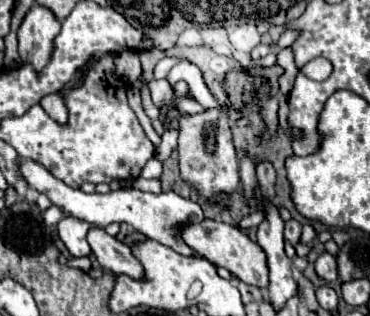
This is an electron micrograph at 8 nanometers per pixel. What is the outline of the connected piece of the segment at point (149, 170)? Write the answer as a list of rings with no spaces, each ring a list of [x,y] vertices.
[[[152,157],[142,169],[142,177],[144,179],[154,179],[154,177],[160,177],[160,175],[162,175],[162,163],[156,157]]]

